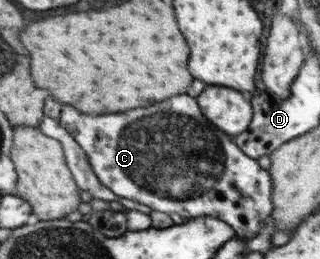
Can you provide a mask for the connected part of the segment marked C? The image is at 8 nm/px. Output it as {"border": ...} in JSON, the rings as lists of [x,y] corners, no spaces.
{"border":[[[175,95],[175,99],[163,103],[107,115],[85,115],[67,105],[59,123],[84,150],[98,181],[119,198],[143,203],[153,211],[177,213],[186,220],[202,215],[216,217],[234,228],[237,237],[247,240],[258,234],[260,225],[273,210],[273,180],[269,171],[244,155],[230,136],[205,121],[195,99],[189,95]]]}

